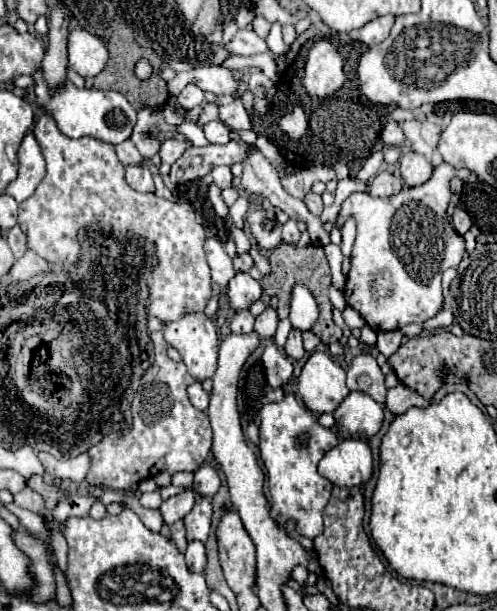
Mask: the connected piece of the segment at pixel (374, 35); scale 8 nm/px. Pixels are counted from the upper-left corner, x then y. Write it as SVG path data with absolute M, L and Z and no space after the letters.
M380 16L380 18L374 18L372 22L364 24L358 34L360 34L360 42L366 44L366 46L374 46L374 44L380 44L384 42L384 38L388 38L390 34L390 28L394 24L394 16Z

